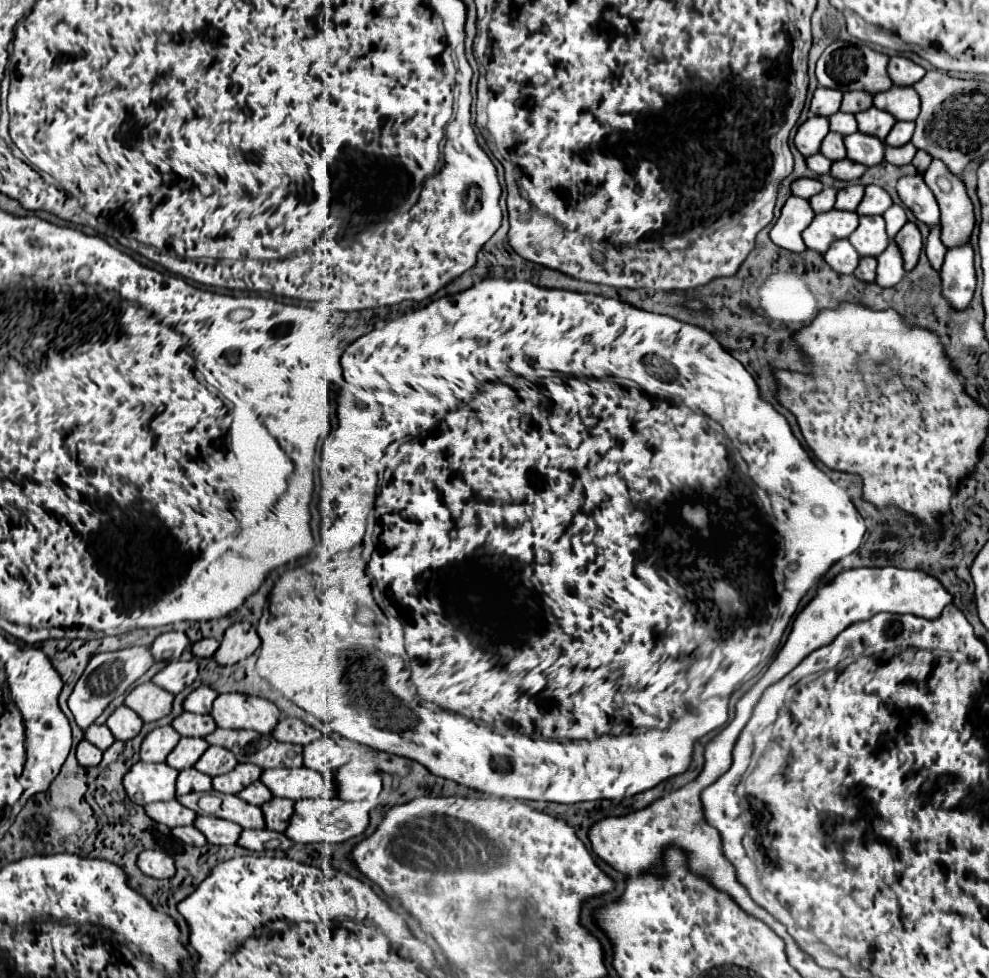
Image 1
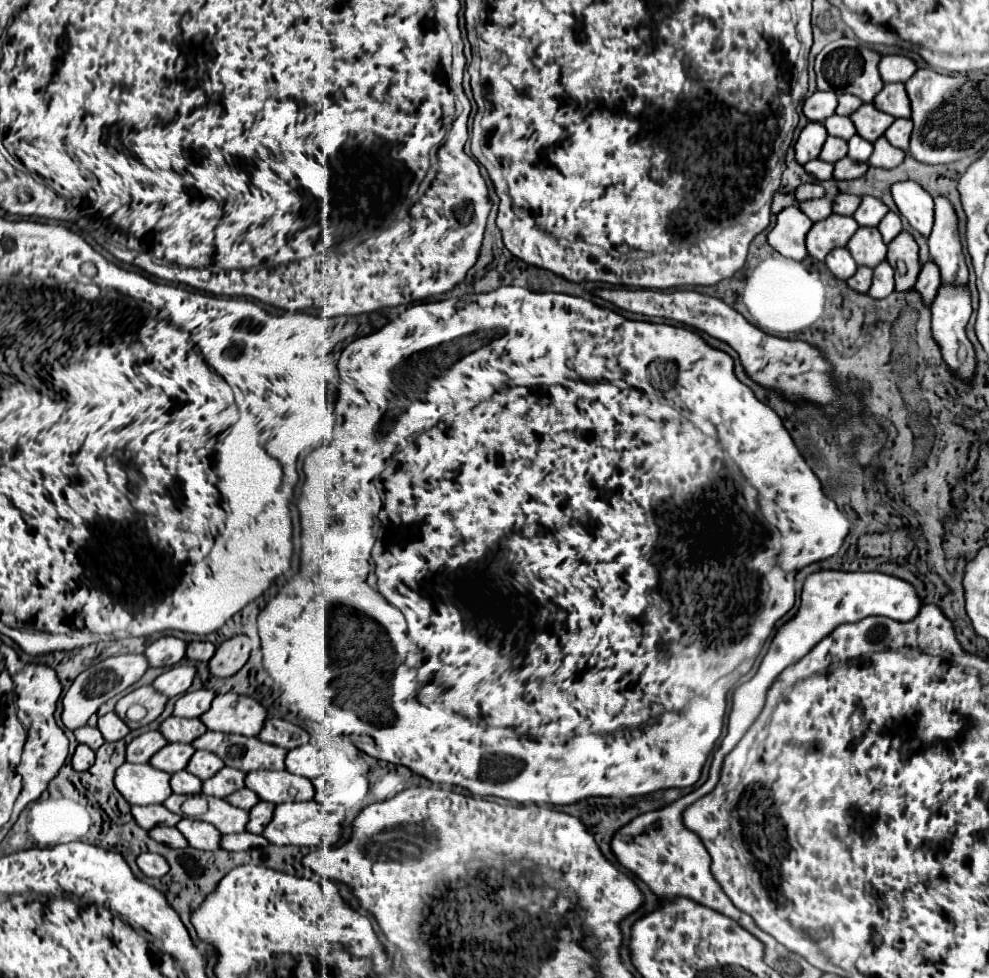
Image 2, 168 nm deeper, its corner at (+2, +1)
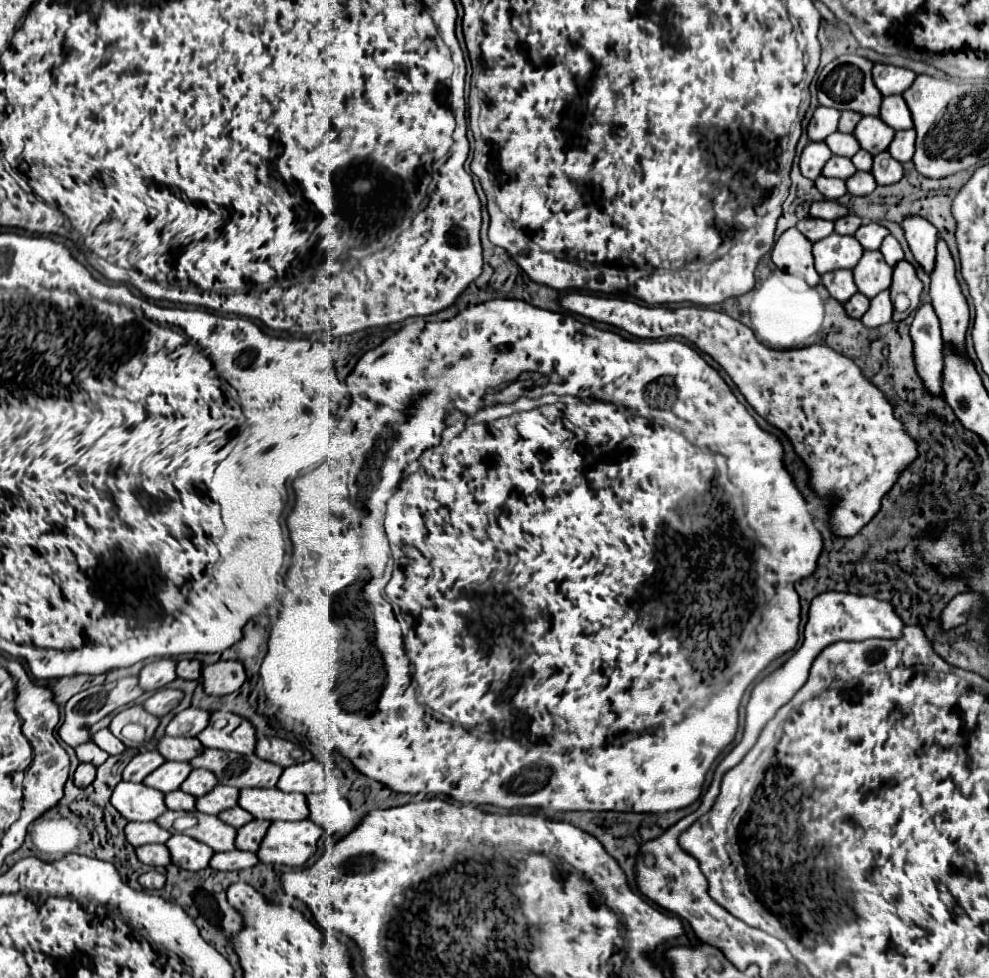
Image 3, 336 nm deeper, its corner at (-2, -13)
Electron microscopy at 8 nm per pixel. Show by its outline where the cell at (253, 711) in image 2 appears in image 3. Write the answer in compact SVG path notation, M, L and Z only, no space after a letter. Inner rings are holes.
M223 712L223 716L229 720L227 728L215 730L213 726L207 726L203 734L197 738L205 748L217 748L217 750L227 750L227 752L239 752L239 754L253 754L255 750L255 728L249 720Z

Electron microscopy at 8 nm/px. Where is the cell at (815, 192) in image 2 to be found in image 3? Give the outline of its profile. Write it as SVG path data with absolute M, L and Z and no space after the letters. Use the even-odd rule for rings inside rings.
M823 200L823 202L815 202L815 206L811 206L811 216L823 218L823 220L837 220L847 214L851 214L851 210L841 206L835 200Z

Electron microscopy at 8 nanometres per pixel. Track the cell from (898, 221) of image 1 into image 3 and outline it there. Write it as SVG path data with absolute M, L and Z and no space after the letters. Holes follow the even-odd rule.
M891 234L883 240L881 254L883 254L883 258L885 258L885 262L887 262L889 266L895 266L897 262L901 262L901 260L903 260L903 250L901 250L899 242L897 242Z

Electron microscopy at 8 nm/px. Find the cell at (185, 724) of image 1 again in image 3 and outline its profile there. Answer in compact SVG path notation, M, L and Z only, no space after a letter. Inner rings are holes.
M163 736L163 740L157 742L157 752L165 760L175 760L175 762L189 762L195 756L203 752L203 744L197 738L173 738L173 736Z

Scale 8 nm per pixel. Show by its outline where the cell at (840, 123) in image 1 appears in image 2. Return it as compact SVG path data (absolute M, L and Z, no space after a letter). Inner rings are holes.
M839 114L829 116L829 118L825 120L825 128L827 128L827 132L829 132L831 136L839 136L839 138L843 138L843 140L849 140L851 136L857 134L855 124L851 122L851 118L839 116Z

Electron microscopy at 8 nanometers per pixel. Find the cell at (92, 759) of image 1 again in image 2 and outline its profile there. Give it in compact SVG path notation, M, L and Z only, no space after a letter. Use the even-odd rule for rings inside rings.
M79 744L77 750L75 750L75 754L73 754L73 768L77 772L81 772L81 770L91 768L93 762L95 762L95 752L91 748L87 748L85 744Z

